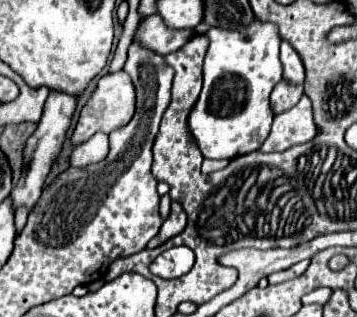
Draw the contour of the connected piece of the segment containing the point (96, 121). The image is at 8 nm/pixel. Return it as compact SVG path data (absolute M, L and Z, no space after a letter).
M120 70L120 72L114 72L114 74L106 74L100 78L98 82L98 88L94 92L94 96L88 100L88 104L82 108L82 114L80 114L80 120L78 120L78 126L72 134L72 144L82 144L86 142L90 136L94 136L96 132L106 132L110 134L112 130L124 126L130 122L130 118L134 116L134 102L136 102L136 96L134 96L134 84L130 80L130 76Z

